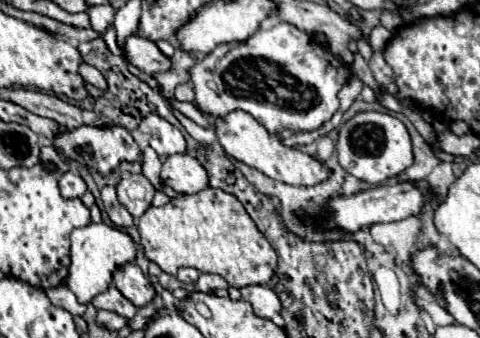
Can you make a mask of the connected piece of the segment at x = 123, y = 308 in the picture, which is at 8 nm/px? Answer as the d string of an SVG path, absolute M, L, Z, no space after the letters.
M110 286L106 292L98 294L94 300L92 300L94 308L102 308L102 310L110 310L110 312L116 312L120 316L124 316L126 320L132 320L134 314L136 314L136 306L126 300L114 286Z

